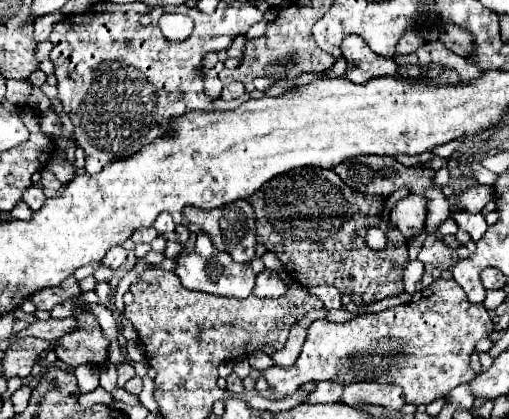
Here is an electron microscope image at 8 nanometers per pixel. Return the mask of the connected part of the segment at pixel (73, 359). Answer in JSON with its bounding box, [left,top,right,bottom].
[54,306,108,368]

